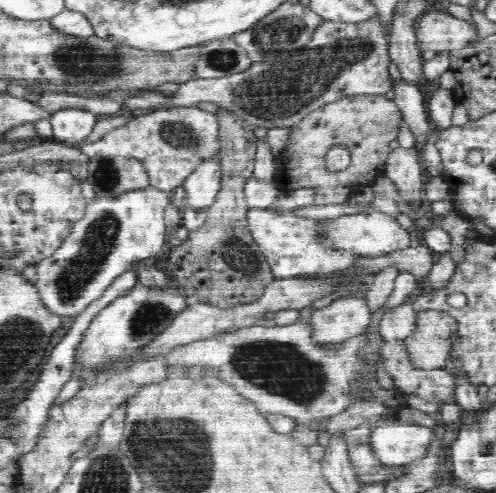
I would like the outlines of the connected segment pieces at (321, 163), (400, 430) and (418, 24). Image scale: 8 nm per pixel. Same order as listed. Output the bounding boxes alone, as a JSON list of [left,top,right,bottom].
[[273,94,402,205],[370,418,434,466],[413,9,478,51]]

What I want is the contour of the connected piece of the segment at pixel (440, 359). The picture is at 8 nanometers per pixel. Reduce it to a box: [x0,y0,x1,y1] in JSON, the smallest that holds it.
[404,310,458,370]

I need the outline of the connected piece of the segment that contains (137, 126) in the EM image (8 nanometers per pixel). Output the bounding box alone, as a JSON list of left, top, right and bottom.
[80,106,220,192]

